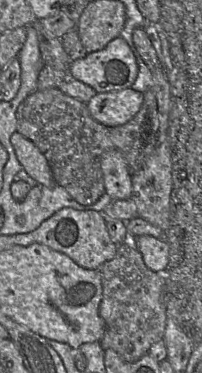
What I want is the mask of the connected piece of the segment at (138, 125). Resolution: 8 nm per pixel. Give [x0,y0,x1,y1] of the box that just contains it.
[16,28,171,205]

